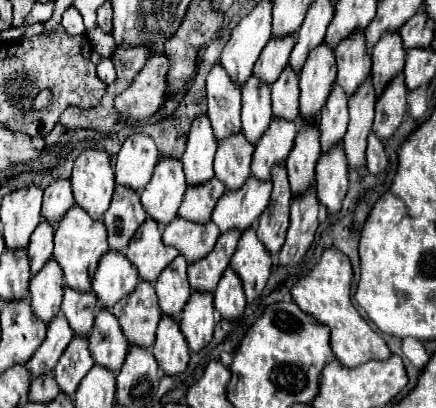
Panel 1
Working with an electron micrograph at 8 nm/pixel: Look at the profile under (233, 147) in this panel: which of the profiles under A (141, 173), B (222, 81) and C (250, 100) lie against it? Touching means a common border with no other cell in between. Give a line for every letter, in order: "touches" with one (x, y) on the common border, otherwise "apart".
A: apart
B: touches (229, 135)
C: touches (245, 138)

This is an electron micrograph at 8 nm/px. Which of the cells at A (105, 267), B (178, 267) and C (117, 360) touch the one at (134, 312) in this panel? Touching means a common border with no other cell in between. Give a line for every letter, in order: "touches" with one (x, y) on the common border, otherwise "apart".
A: touches (125, 295)
B: touches (157, 297)
C: touches (120, 326)

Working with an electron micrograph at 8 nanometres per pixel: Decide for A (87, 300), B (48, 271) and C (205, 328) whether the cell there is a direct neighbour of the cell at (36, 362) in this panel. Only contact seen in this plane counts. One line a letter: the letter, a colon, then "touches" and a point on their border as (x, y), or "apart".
A: touches (68, 323)
B: touches (52, 317)
C: apart

